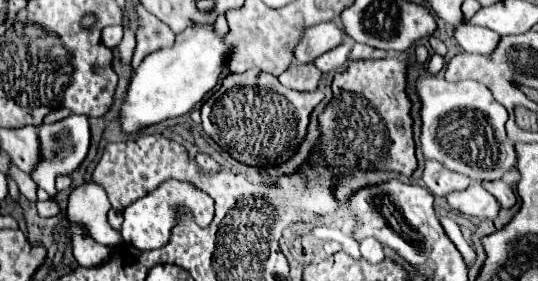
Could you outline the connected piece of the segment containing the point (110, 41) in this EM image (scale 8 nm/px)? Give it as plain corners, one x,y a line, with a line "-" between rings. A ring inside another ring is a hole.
107,26
102,29
101,37
103,43
110,49
114,49
123,38
121,26

